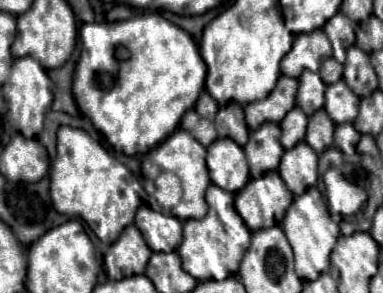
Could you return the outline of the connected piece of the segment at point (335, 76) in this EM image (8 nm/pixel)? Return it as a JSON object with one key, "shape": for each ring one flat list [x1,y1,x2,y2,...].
{"shape":[[326,59,318,71,322,75,322,81,326,85,332,85,332,83,338,83,342,79,342,65,336,61,336,59]]}

